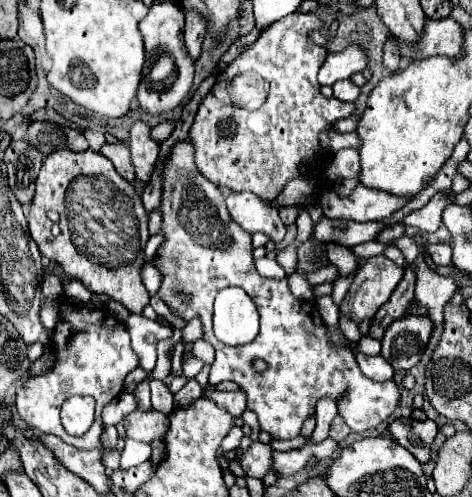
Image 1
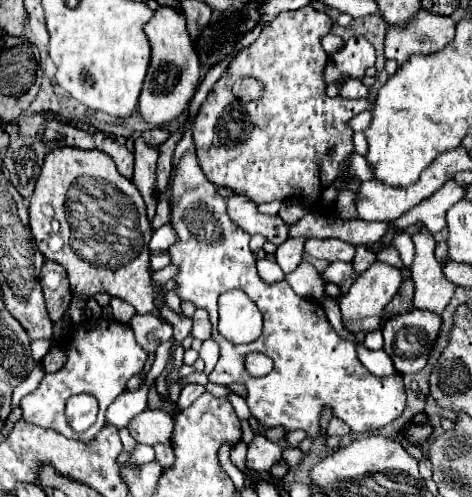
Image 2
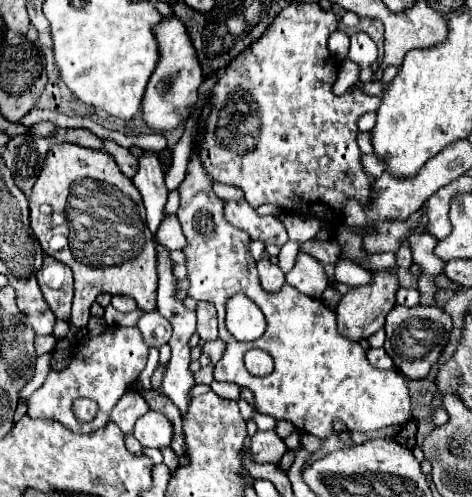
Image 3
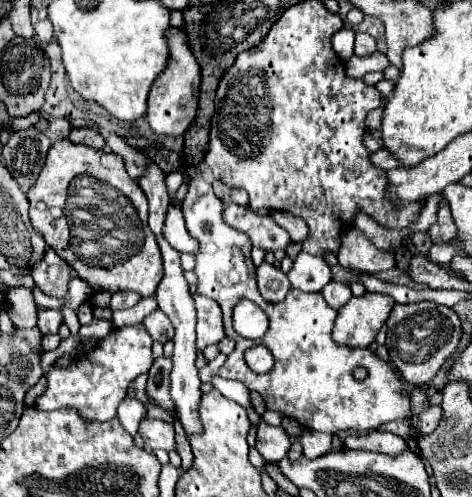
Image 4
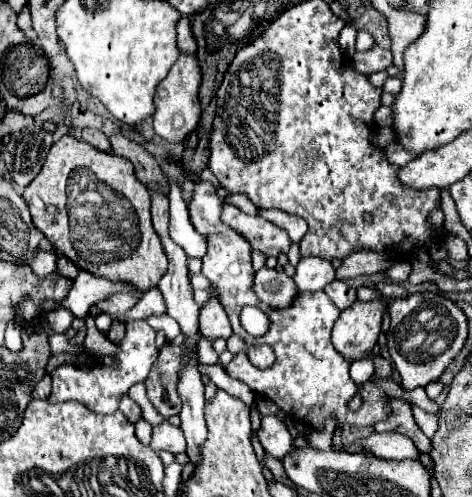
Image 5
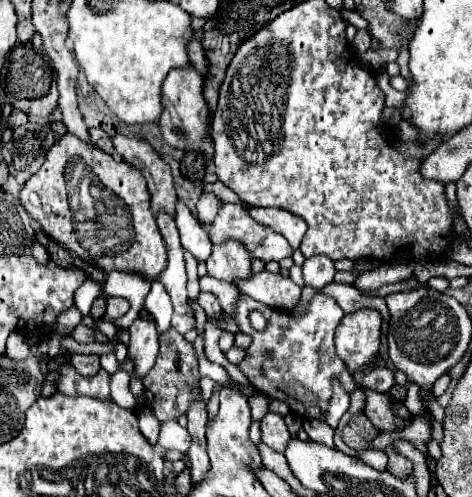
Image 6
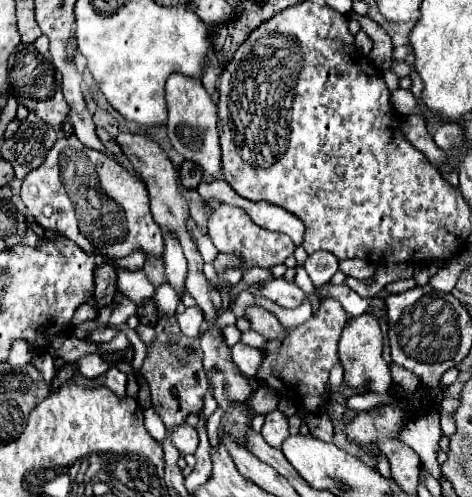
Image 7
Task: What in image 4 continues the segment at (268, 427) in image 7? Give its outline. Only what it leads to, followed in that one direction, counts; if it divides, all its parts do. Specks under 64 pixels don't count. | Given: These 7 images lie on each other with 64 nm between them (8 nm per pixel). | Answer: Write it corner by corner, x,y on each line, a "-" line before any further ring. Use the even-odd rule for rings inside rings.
260,424
256,434
256,450
266,462
280,462
290,450
288,434
282,426

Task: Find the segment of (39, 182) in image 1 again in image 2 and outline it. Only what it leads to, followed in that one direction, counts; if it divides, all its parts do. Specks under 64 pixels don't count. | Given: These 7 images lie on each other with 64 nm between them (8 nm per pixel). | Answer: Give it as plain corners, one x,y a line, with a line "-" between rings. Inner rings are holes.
68,146
48,152
30,198
30,230
40,252
66,268
68,282
76,294
66,312
70,324
84,320
84,300
98,292
126,300
138,314
152,312
162,322
167,322
152,304
154,290
148,262
152,228
146,216
146,204
132,180
116,170
108,154
102,150
78,150
-
52,220
58,220
58,232
52,230
-
54,236
62,242
58,250
50,246

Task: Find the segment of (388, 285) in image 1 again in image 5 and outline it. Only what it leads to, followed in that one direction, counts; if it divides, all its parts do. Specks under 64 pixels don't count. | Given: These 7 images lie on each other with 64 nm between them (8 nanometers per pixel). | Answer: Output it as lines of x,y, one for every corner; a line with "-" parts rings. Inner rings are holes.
376,298
370,302
356,300
342,310
332,330
332,344
336,350
350,360
360,360
370,352
378,340
386,308
386,300

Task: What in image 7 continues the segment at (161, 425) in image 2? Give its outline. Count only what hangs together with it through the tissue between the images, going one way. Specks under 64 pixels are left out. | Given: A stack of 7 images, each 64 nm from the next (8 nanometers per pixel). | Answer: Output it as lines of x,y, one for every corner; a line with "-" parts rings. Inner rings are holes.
180,424
180,428
174,428
170,434
170,440
172,440
172,444
176,444
176,448
182,454
194,454
194,450
198,446
196,430
192,426
186,426
186,424

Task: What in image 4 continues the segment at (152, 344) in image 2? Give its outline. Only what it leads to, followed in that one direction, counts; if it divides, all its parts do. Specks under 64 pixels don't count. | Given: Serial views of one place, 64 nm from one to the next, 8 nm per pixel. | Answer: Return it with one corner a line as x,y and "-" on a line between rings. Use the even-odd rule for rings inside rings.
160,310
148,314
148,316
142,320
142,324
148,328
148,334
152,336
154,342
162,342
162,344
164,344
164,342
168,342
168,340
172,338
172,334
174,334
174,328
172,328
170,320
168,320

